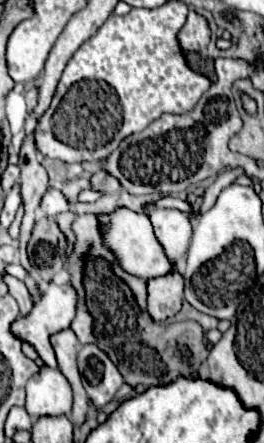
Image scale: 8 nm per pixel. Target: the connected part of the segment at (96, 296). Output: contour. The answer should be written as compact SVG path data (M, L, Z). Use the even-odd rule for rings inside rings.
M109 256L109 262L107 260L95 260L91 258L87 268L85 268L85 290L87 290L87 306L89 306L89 312L93 314L95 318L95 332L99 332L97 336L97 344L99 348L103 348L107 352L107 356L117 364L121 376L125 378L125 382L129 386L137 386L137 384L143 384L145 388L151 388L151 386L167 386L171 382L175 382L177 378L197 378L197 372L199 372L199 366L207 360L207 344L203 342L203 330L201 326L197 326L195 322L179 322L179 324L173 324L173 334L169 334L163 326L155 324L149 316L147 316L147 310L145 310L145 292L143 290L137 290L133 292L131 286L123 280L129 278L129 280L135 280L127 274L121 272L121 276L117 276L117 264L115 264L115 256Z

